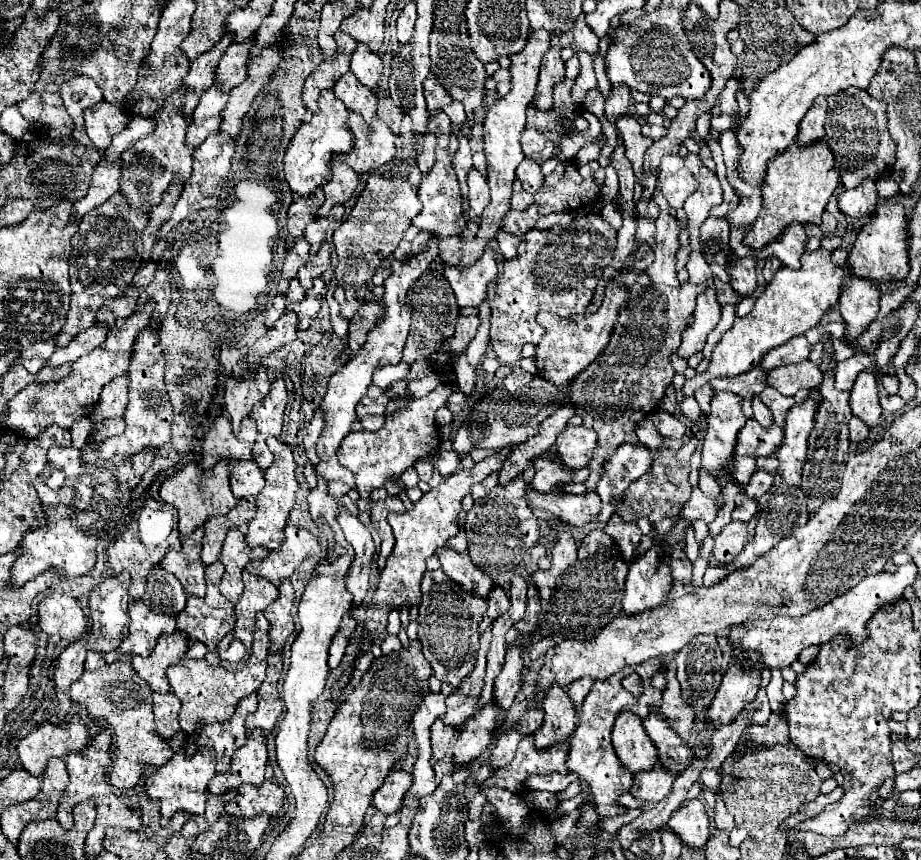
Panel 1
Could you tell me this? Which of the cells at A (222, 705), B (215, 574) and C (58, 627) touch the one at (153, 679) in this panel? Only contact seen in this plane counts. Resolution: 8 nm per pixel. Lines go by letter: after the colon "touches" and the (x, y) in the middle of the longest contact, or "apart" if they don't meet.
A: touches (169, 667)
B: touches (184, 633)
C: apart

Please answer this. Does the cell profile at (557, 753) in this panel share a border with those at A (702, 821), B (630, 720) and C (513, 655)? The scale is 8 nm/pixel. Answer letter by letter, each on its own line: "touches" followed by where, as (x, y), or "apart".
A: apart
B: apart
C: apart

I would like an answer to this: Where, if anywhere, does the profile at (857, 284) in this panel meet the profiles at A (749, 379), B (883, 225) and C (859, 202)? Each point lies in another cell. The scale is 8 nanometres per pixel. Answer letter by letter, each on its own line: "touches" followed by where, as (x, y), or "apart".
A: apart
B: touches (866, 278)
C: apart

